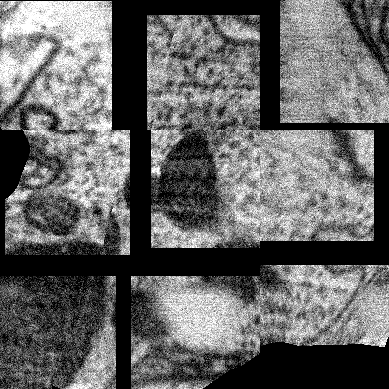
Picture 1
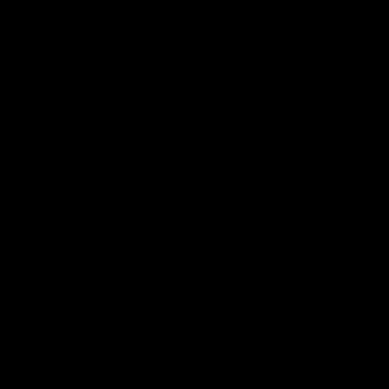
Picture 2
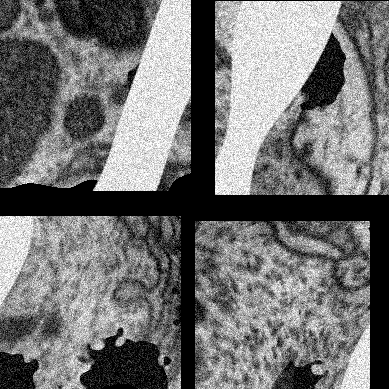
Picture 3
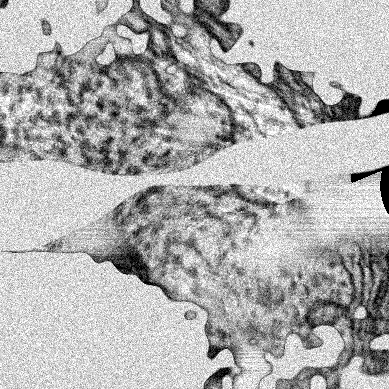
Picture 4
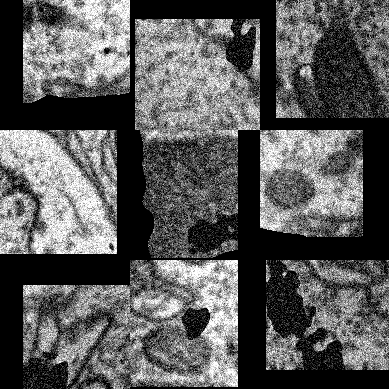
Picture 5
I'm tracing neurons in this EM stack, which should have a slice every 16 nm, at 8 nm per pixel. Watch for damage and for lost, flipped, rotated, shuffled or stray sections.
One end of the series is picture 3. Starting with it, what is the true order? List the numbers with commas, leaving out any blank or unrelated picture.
3, 5, 1, 4

